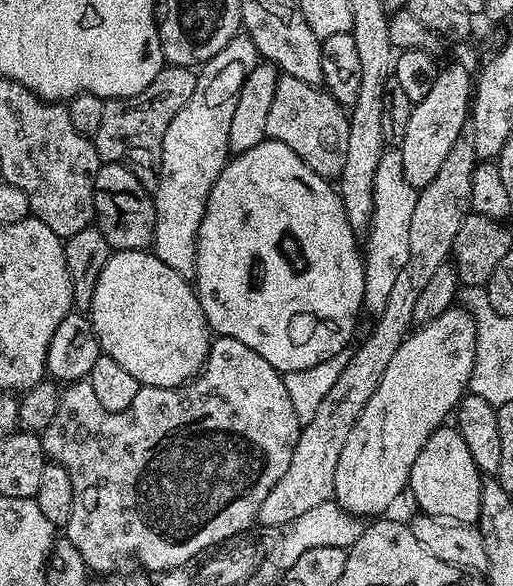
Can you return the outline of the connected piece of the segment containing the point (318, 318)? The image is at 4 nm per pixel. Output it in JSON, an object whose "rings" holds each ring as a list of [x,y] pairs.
{"rings":[[[269,140],[256,144],[256,148],[248,148],[248,152],[234,154],[220,172],[216,184],[212,184],[212,192],[208,196],[208,204],[204,208],[204,220],[200,220],[198,247],[196,248],[196,264],[194,265],[193,285],[200,304],[204,308],[206,322],[215,335],[240,340],[240,344],[248,344],[252,352],[260,352],[272,368],[283,375],[298,371],[312,370],[314,365],[326,362],[329,357],[336,356],[341,350],[351,345],[350,337],[354,334],[354,317],[363,313],[362,297],[364,296],[364,261],[360,249],[359,235],[354,233],[352,224],[348,224],[348,216],[344,212],[344,204],[337,189],[327,179],[321,178],[288,144]]]}

